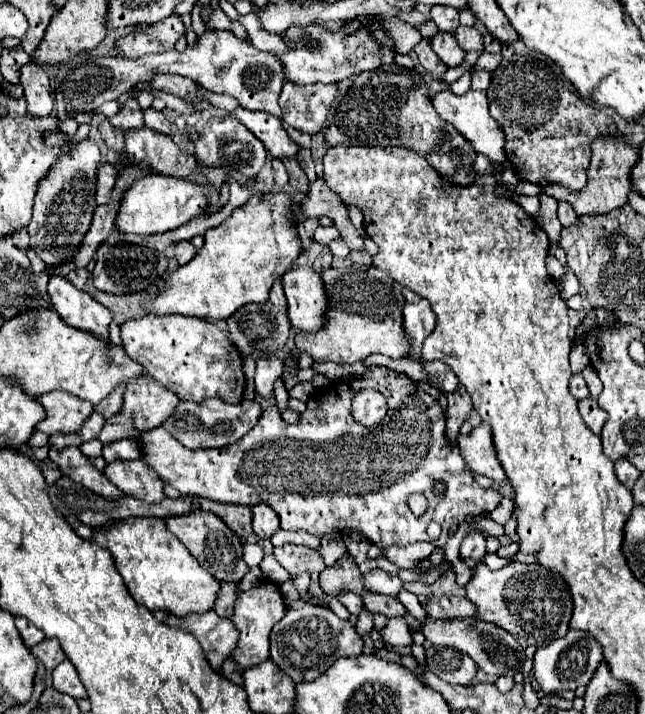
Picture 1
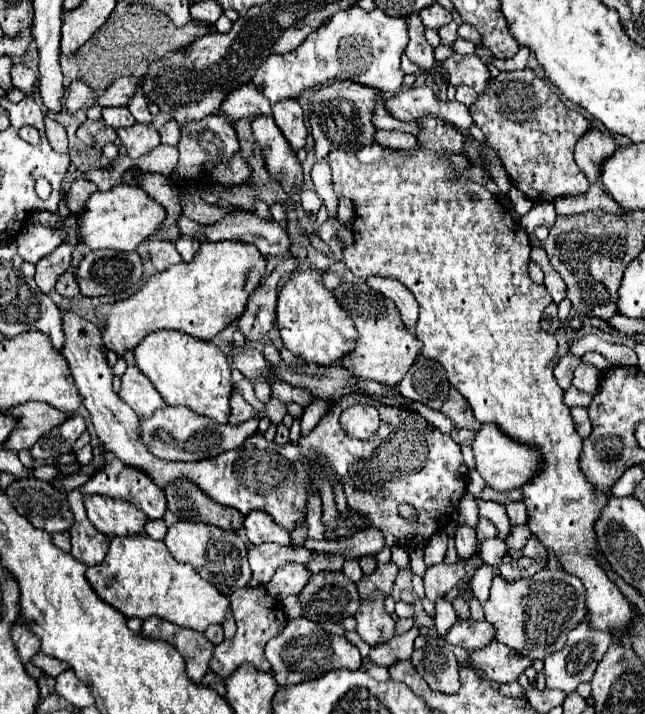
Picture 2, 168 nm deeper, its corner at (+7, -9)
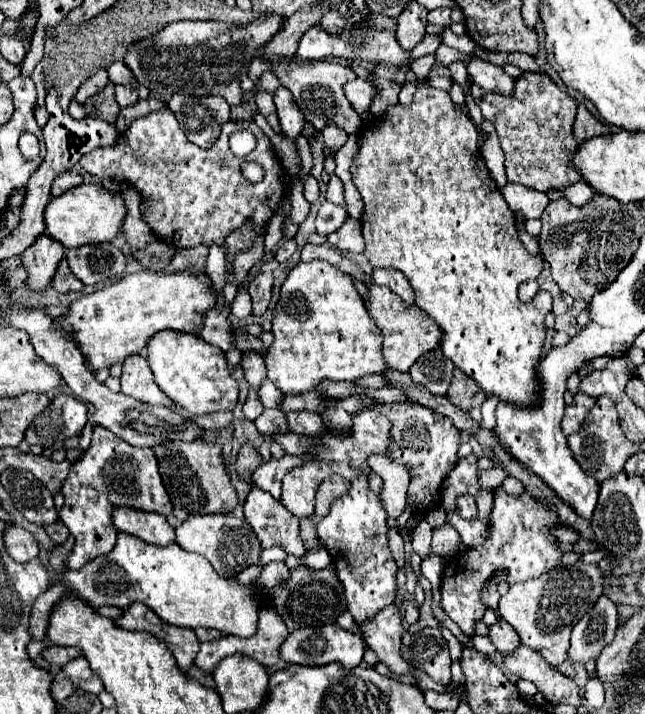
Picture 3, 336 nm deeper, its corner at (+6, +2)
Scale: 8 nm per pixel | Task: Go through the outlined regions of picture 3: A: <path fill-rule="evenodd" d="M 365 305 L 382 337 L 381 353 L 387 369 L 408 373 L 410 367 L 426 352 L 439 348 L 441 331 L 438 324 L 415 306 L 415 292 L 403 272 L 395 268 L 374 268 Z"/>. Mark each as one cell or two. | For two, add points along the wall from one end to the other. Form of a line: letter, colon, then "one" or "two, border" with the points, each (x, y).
A: two, border (370, 282), (388, 287), (403, 301), (414, 305)

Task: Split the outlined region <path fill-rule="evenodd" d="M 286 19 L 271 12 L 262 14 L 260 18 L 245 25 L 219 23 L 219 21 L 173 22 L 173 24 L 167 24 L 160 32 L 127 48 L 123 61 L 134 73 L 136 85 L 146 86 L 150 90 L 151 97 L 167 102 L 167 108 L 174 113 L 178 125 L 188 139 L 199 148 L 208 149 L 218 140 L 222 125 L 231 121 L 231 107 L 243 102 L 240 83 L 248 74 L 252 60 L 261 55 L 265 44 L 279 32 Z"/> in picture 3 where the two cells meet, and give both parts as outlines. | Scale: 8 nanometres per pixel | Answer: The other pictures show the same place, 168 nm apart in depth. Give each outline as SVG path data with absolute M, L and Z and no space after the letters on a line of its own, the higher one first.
M265 13L245 25L219 21L183 20L167 24L163 30L127 48L124 62L134 73L136 85L146 86L151 97L169 102L174 94L188 97L222 96L230 107L243 102L242 78L265 44L279 32L287 18Z
M174 94L167 108L174 113L184 134L199 148L212 147L220 136L222 125L231 121L231 107L222 96Z

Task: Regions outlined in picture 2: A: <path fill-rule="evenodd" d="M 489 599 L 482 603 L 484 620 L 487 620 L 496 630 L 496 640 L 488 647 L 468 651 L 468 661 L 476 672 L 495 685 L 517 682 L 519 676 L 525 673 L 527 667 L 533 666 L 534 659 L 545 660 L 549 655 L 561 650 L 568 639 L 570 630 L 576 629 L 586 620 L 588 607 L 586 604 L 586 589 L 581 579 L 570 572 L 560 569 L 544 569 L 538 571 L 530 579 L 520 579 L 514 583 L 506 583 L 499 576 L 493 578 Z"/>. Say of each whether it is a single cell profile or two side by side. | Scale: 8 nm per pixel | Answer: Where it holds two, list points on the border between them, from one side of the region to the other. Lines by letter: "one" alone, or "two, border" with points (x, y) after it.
A: two, border (496, 640), (503, 642), (518, 654), (525, 654), (533, 659)

